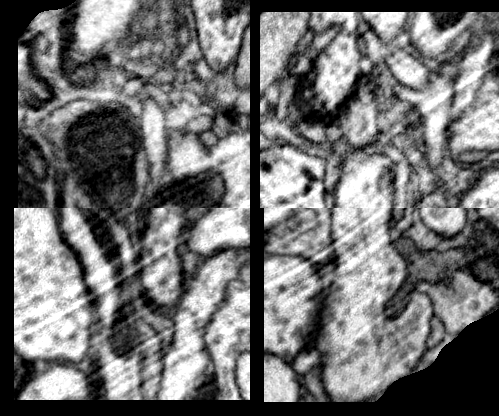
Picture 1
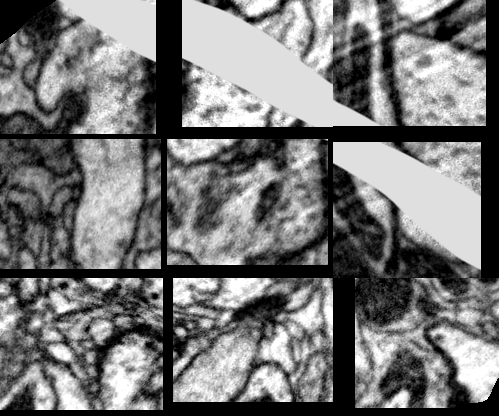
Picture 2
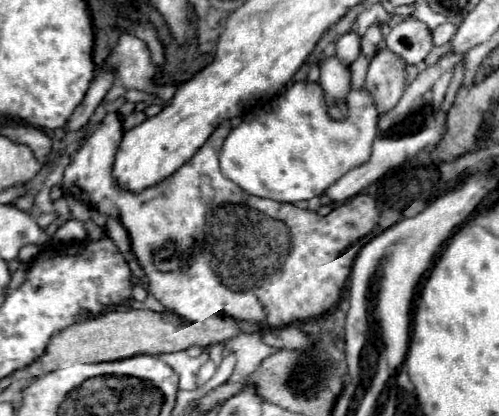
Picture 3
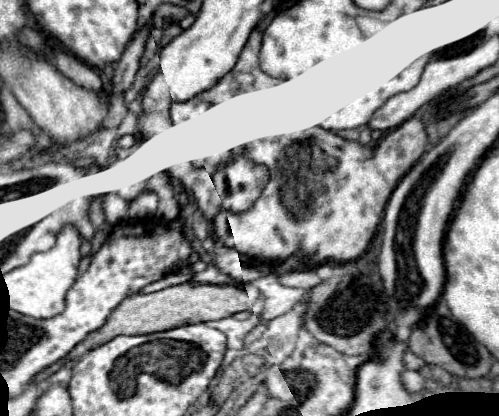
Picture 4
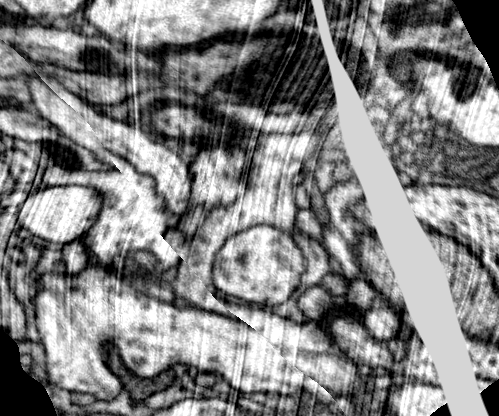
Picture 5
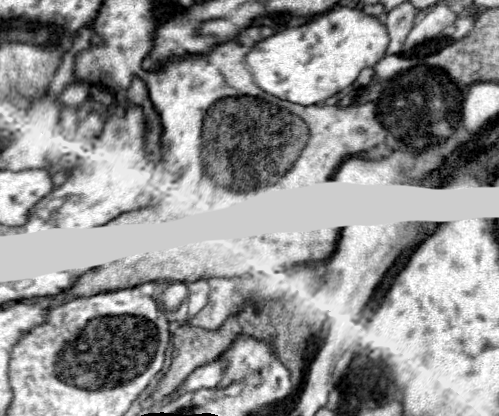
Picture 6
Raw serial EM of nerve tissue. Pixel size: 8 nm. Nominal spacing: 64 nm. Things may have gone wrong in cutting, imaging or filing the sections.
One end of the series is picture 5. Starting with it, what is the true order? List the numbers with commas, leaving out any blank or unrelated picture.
5, 1, 2, 4, 3, 6

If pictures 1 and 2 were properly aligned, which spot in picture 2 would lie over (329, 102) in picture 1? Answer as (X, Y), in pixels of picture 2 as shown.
(133, 347)

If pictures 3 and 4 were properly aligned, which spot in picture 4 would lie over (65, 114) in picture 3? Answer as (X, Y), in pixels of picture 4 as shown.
(116, 58)

